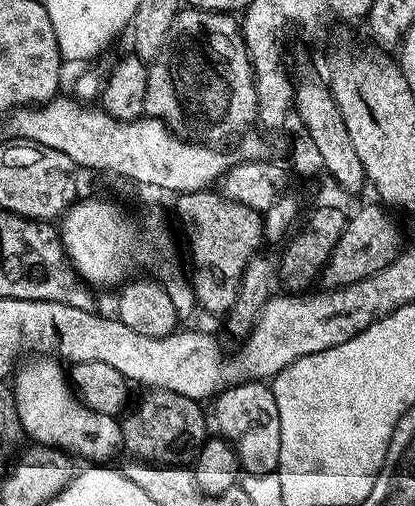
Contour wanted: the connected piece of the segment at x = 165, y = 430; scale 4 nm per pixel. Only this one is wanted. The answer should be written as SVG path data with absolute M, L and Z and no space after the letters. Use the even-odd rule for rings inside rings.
M149 390L145 395L145 399L132 412L129 410L120 423L122 447L132 454L129 456L145 463L159 464L161 461L175 460L172 459L175 455L182 454L188 439L193 439L196 445L204 442L206 415L200 412L202 407L199 402L164 391Z

